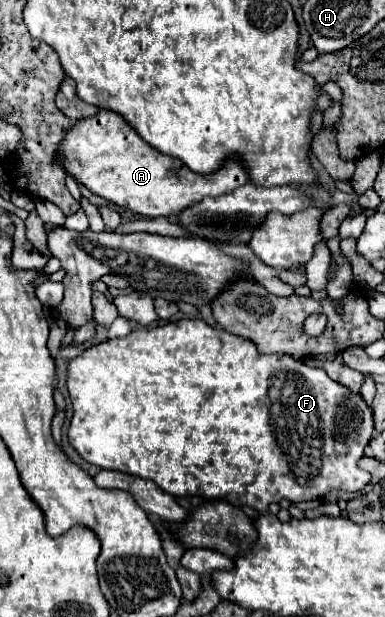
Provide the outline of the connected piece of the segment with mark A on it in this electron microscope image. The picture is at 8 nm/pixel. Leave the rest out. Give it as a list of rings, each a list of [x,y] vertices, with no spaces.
[[[101,109],[95,117],[77,121],[65,133],[55,157],[61,161],[65,173],[85,185],[91,193],[151,219],[179,215],[181,209],[203,197],[219,197],[249,183],[249,175],[239,161],[227,161],[211,175],[193,173],[179,159],[155,151],[121,115],[107,109]]]

